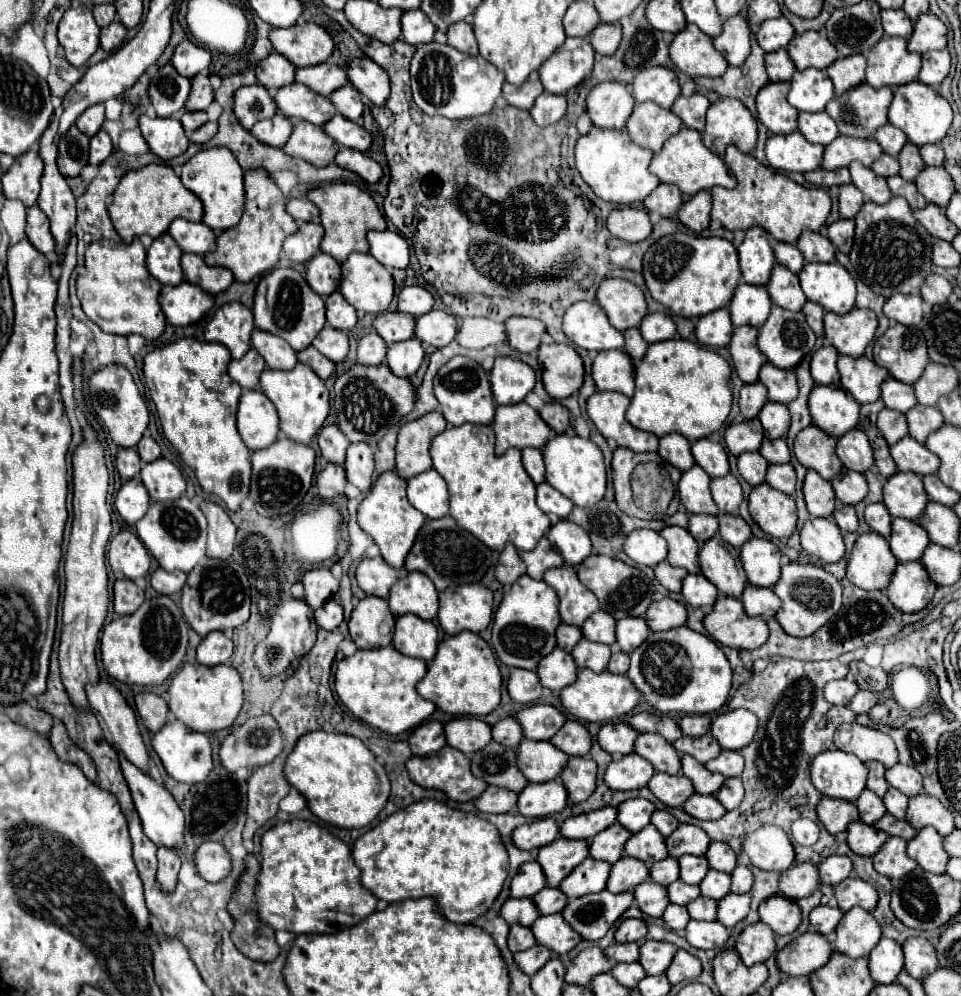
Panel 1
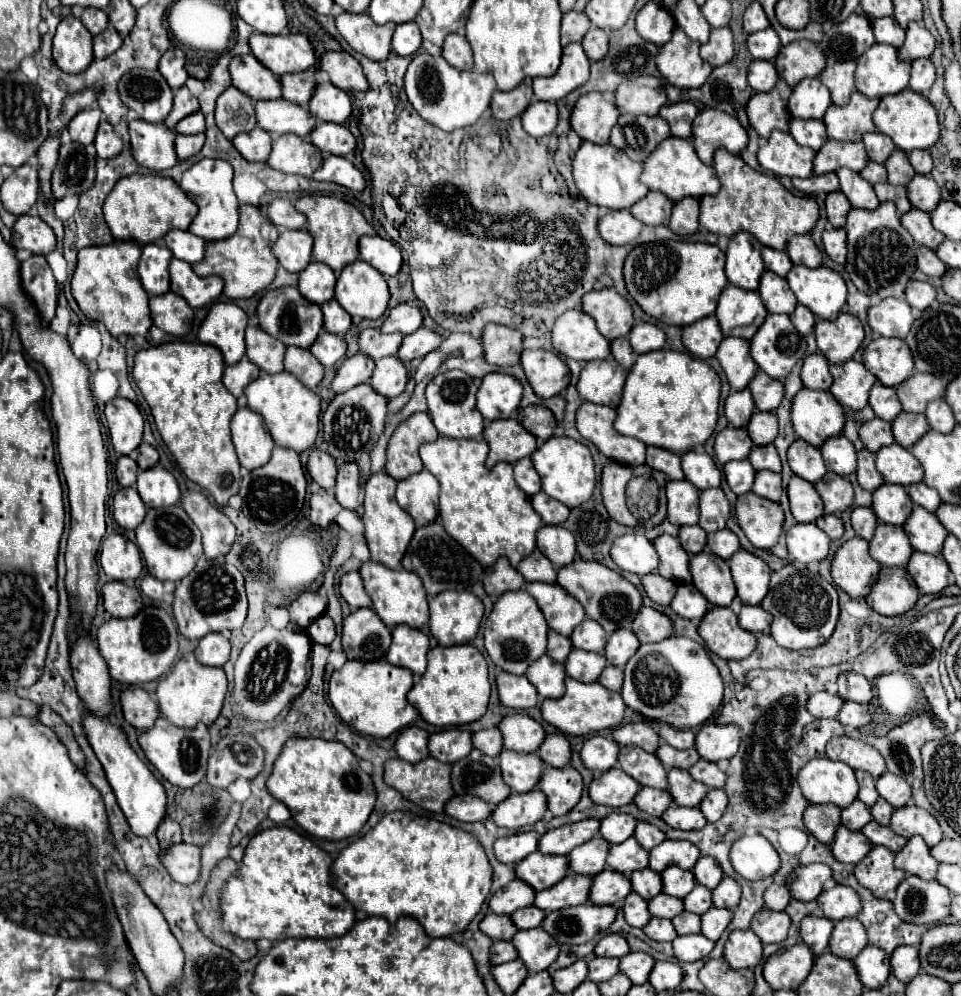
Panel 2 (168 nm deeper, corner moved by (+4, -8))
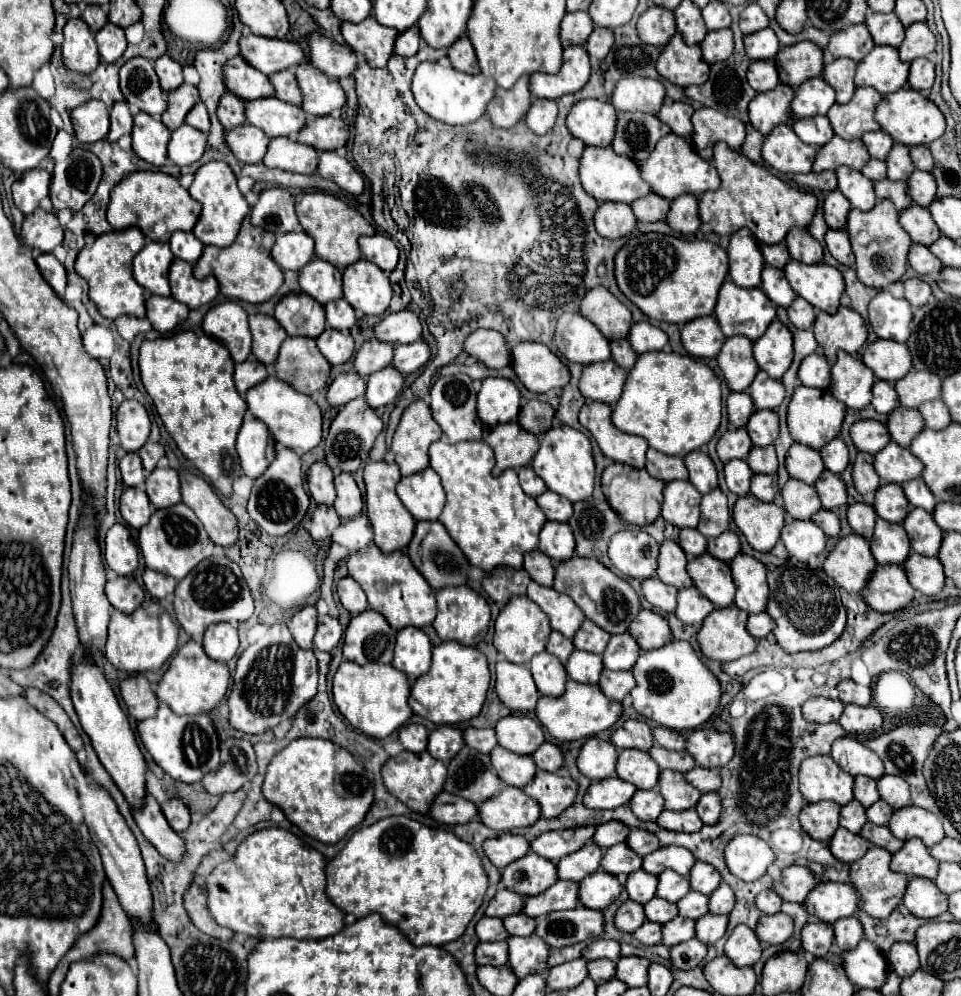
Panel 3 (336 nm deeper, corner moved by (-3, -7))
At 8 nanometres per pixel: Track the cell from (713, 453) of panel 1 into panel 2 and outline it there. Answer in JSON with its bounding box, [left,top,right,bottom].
[682,451,722,491]

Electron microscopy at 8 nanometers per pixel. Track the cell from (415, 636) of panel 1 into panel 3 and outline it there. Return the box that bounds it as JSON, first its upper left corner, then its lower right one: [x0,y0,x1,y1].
[391,626,431,680]

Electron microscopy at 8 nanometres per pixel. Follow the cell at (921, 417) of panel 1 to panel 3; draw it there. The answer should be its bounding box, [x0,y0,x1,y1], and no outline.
[887,406,925,448]

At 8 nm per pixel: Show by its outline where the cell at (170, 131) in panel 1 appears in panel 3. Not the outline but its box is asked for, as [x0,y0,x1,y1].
[131,112,171,168]

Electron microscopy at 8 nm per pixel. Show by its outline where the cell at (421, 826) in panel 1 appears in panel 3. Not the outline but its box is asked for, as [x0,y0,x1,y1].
[325,816,489,946]

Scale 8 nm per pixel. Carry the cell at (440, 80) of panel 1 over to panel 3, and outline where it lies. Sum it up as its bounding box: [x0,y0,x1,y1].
[411,62,497,126]

